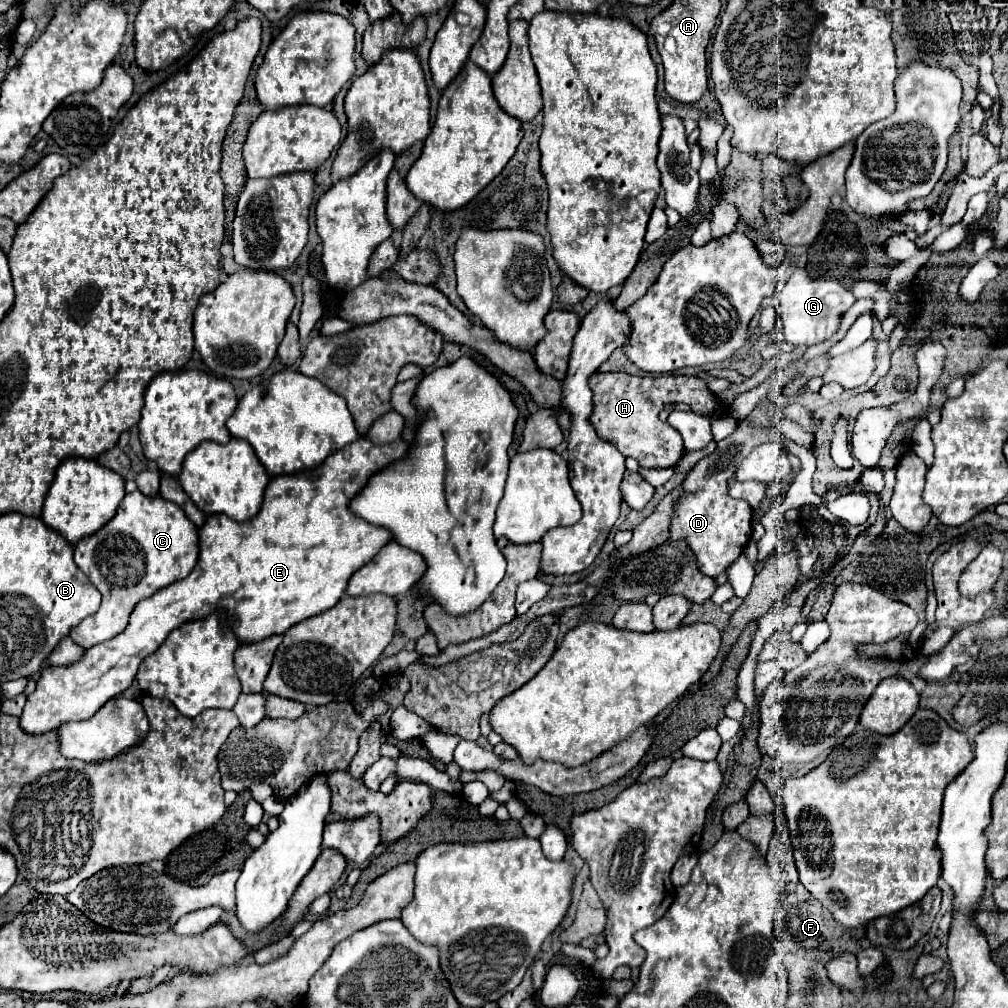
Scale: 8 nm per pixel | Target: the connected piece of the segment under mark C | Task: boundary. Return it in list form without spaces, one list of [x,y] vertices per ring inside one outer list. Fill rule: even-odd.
[[[139,490],[127,494],[117,514],[111,518],[111,522],[107,522],[107,526],[103,526],[103,530],[99,530],[99,534],[91,534],[91,538],[83,538],[83,542],[75,544],[75,564],[79,566],[79,570],[83,570],[89,576],[89,580],[95,586],[99,586],[103,602],[99,612],[77,624],[69,636],[73,638],[73,642],[77,642],[83,648],[91,648],[95,644],[111,640],[113,636],[125,630],[129,614],[133,612],[139,600],[155,594],[163,586],[169,586],[185,578],[193,570],[197,556],[199,556],[197,530],[179,506],[167,502],[161,496],[145,496]]]

